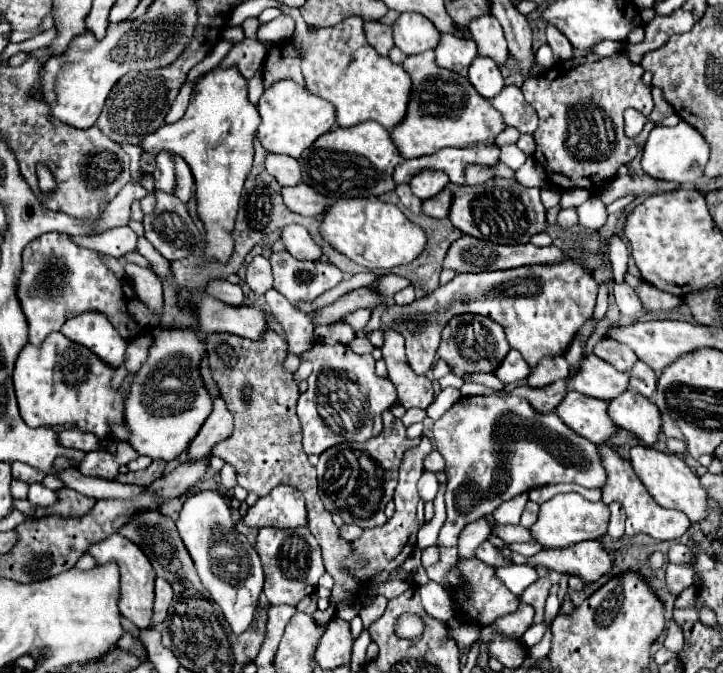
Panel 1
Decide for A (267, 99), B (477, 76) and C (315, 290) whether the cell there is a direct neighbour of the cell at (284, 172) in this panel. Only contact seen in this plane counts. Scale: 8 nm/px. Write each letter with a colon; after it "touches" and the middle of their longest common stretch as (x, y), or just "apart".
A: touches (284, 154)
B: apart
C: apart

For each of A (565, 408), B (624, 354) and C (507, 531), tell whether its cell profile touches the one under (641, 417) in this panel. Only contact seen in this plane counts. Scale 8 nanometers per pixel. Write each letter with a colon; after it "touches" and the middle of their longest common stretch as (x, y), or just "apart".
A: touches (609, 416)
B: apart
C: apart

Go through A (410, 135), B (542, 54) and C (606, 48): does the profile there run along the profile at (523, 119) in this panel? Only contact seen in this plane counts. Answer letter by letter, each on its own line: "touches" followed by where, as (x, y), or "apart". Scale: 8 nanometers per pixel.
A: touches (499, 112)
B: apart
C: apart

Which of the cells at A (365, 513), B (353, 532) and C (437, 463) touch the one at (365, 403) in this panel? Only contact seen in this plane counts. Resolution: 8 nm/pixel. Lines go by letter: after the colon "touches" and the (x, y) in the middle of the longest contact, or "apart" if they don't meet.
A: touches (359, 442)
B: apart
C: apart

